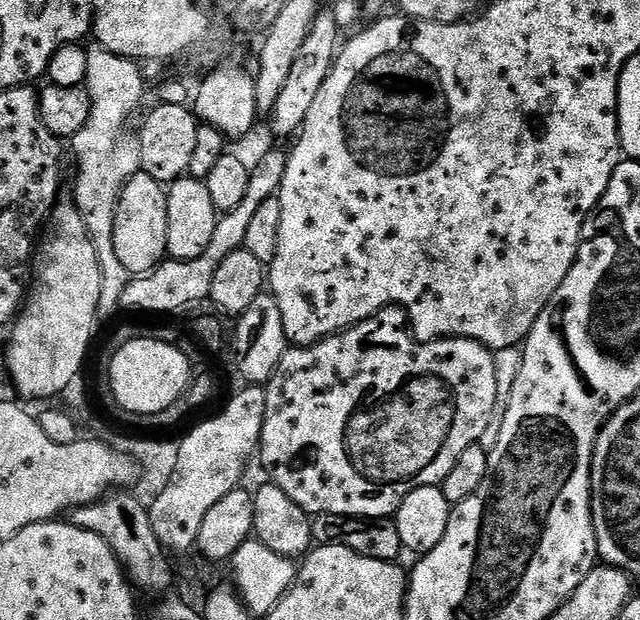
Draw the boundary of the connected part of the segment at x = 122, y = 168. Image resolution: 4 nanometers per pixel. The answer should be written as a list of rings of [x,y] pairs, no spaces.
[[[99,46],[89,47],[84,84],[90,94],[90,118],[86,126],[70,138],[72,152],[76,155],[74,203],[78,214],[82,214],[82,222],[86,222],[90,242],[94,242],[102,274],[102,294],[98,298],[101,317],[120,308],[122,290],[126,290],[130,279],[126,266],[122,266],[118,254],[114,254],[114,214],[126,182],[141,171],[137,145],[133,137],[132,140],[128,137],[128,119],[144,100],[144,76],[140,68],[137,61],[127,60]]]

